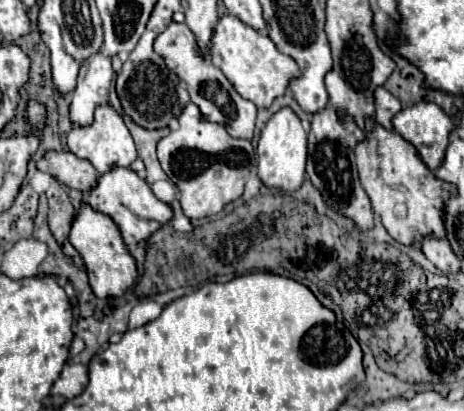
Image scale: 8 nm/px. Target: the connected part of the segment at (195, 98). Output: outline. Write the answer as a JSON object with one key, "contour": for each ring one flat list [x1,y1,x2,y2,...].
{"contour":[[172,21,170,27,154,41,154,51,164,59,168,69,178,75,178,79,186,85,190,101,200,109,204,121,224,125,232,137,252,139,256,125,256,105,242,99,234,91,234,85,226,79,226,75,222,75,222,71,210,63,210,59,200,51,196,35,188,29,186,23]]}

